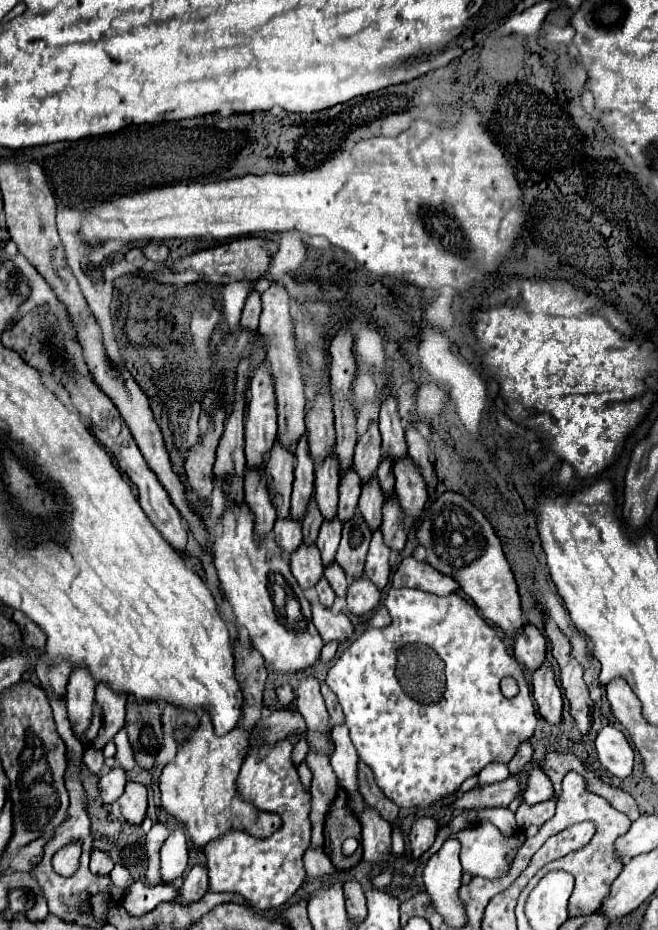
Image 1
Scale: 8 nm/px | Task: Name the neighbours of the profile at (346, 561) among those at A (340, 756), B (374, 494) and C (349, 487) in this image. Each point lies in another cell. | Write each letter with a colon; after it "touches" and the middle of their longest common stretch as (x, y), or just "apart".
A: apart
B: touches (363, 520)
C: touches (350, 518)

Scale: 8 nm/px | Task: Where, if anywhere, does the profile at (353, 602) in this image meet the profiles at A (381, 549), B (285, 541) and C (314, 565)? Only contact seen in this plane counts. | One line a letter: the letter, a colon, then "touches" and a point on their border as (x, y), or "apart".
A: touches (372, 581)
B: apart
C: apart

